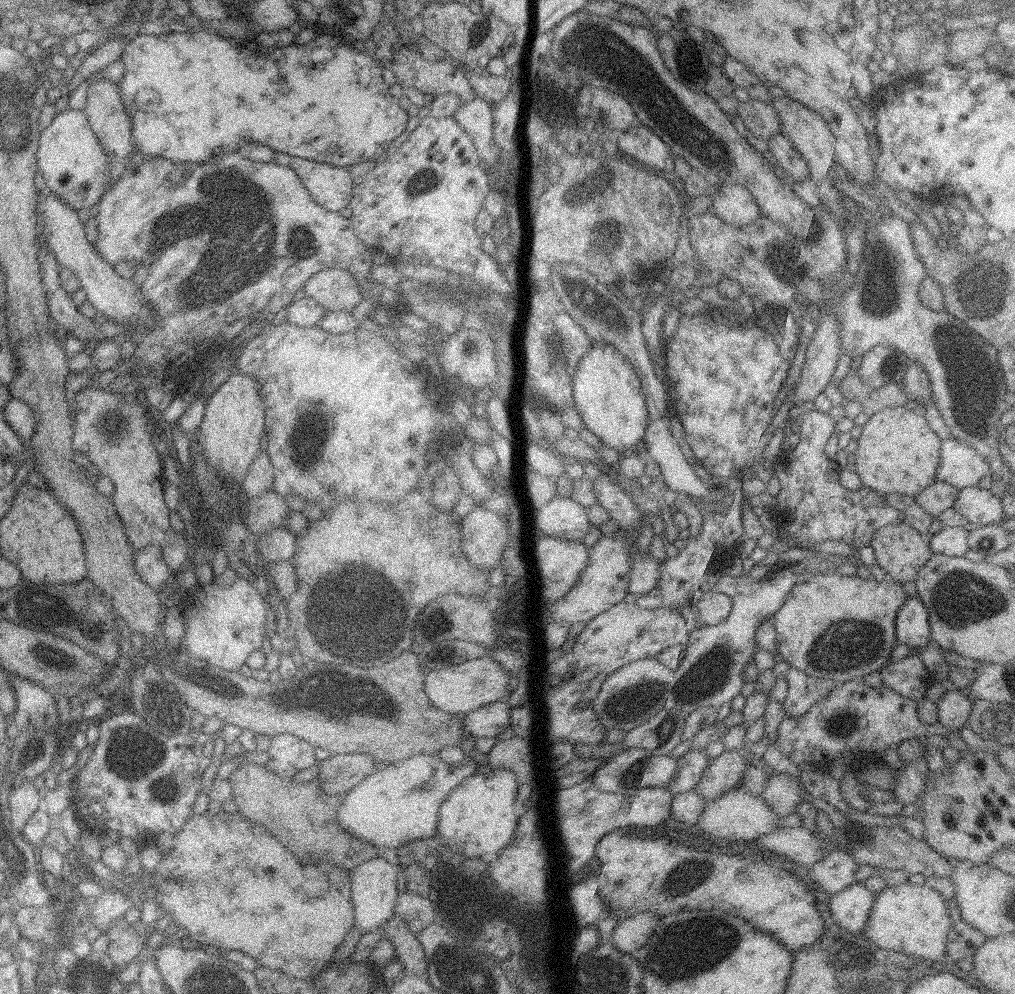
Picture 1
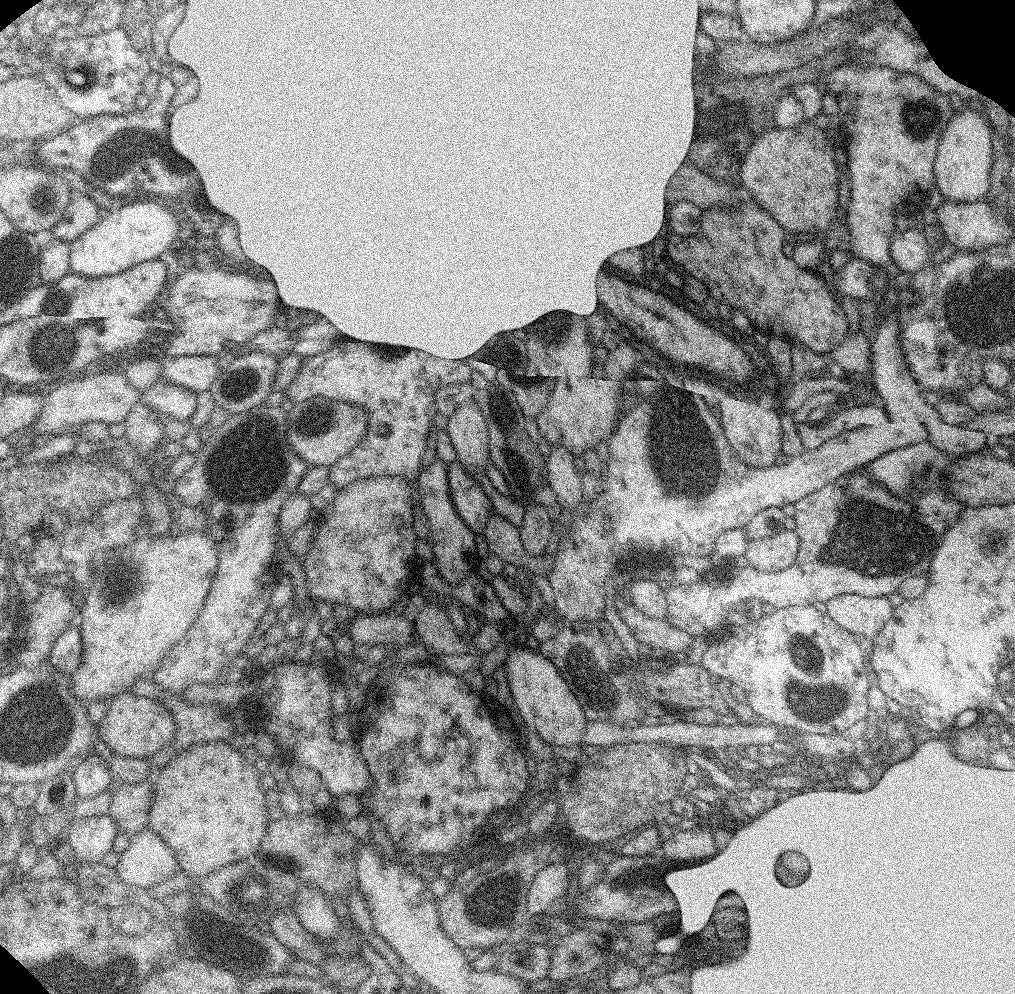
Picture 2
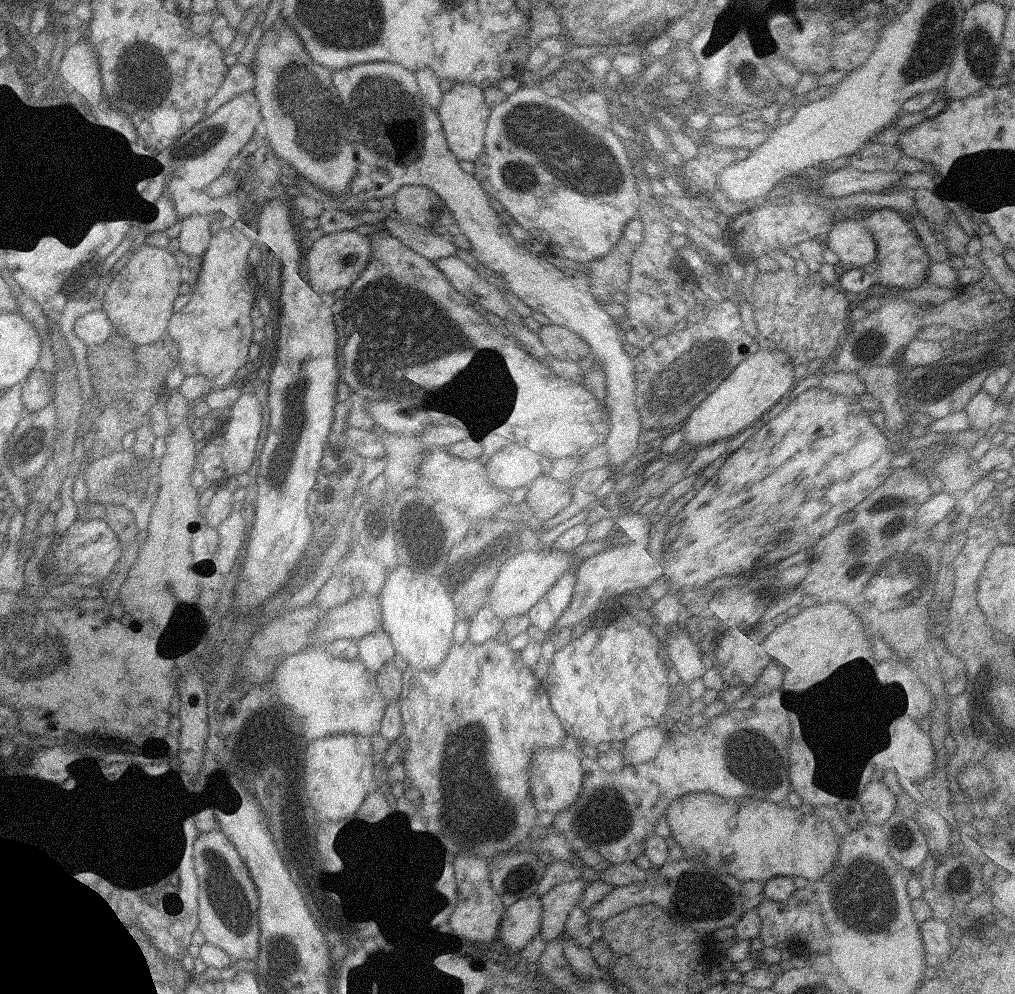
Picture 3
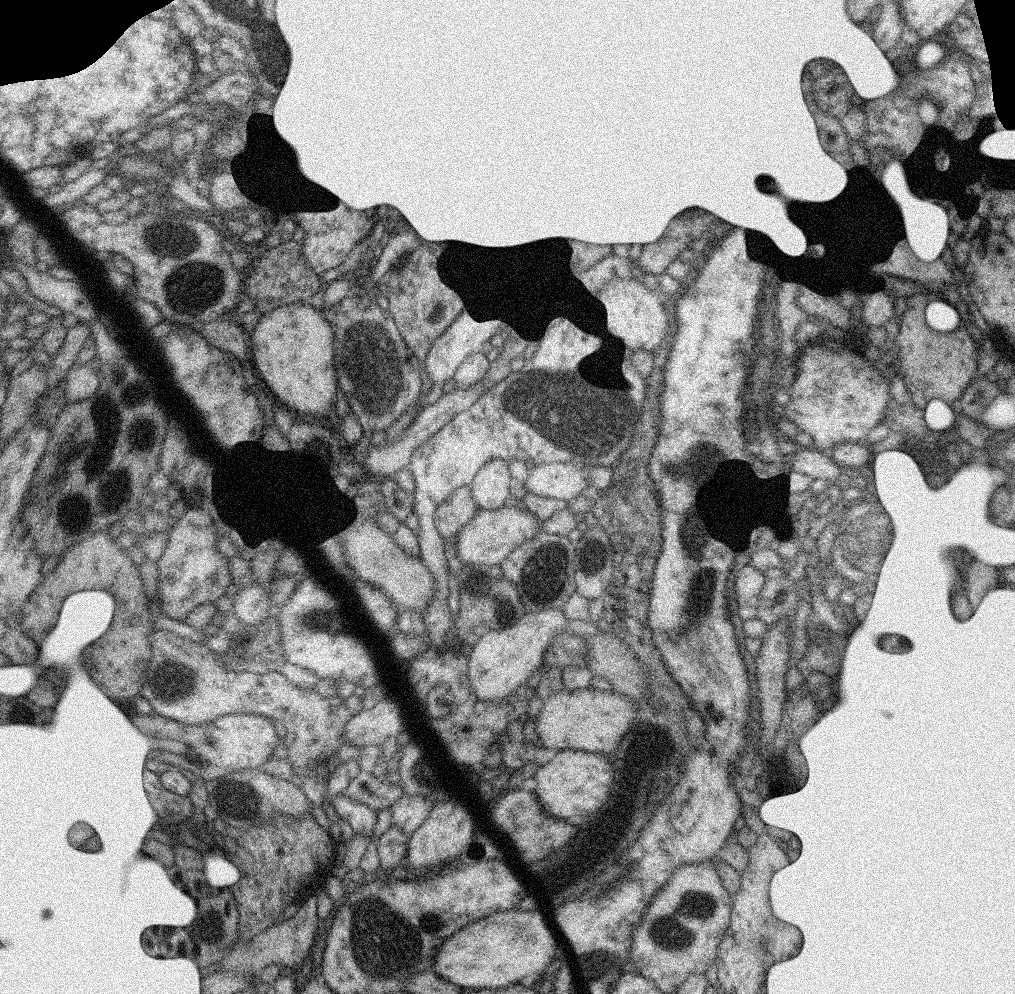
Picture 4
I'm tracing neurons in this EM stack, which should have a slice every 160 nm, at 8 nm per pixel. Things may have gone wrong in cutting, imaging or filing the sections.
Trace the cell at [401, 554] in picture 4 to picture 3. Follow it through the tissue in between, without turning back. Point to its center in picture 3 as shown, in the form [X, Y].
[520, 583]

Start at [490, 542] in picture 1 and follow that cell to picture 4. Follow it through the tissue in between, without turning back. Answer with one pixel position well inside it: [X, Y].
[491, 486]

